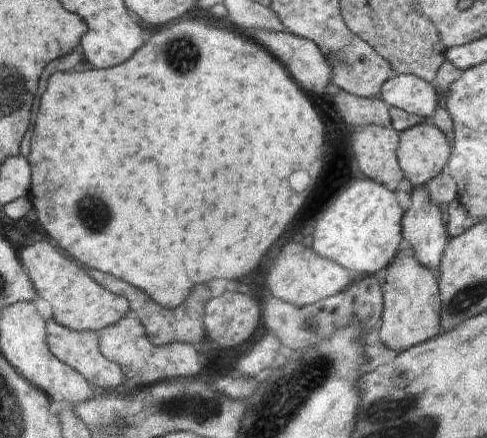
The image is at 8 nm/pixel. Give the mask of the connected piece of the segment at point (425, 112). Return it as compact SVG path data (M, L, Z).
M394 75L382 84L380 99L389 106L430 119L437 111L440 95L431 83L416 75Z

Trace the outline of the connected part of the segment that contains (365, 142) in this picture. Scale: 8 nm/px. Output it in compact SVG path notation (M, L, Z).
M368 124L357 129L350 142L358 167L368 179L392 189L404 178L396 158L399 148L396 129Z

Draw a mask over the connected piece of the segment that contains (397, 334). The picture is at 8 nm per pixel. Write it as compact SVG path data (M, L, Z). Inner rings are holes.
M411 246L398 252L398 256L386 268L385 282L381 287L384 293L385 308L384 314L381 315L380 343L384 344L386 349L390 348L399 353L424 340L433 339L439 334L441 328L440 279L436 276L436 272L432 272L430 268L426 268L418 261Z

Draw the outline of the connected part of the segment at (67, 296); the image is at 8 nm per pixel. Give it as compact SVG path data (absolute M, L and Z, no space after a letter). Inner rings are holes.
M46 239L24 247L20 252L22 264L26 265L30 280L38 290L41 302L46 306L49 317L58 324L75 331L99 333L106 327L124 319L128 312L128 301L125 296L118 296L102 288L86 270L74 264L70 258L64 258Z

